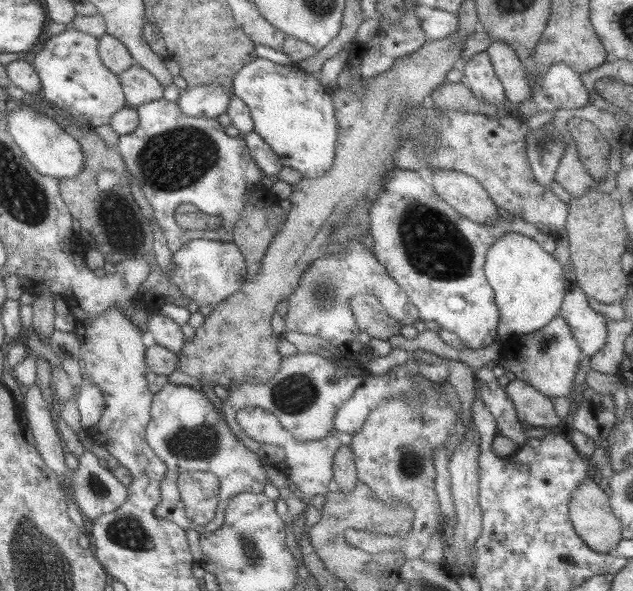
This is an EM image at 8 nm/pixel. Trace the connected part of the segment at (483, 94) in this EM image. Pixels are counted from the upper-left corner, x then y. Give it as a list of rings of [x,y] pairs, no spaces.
[[[487,52],[475,53],[461,66],[463,76],[461,82],[469,87],[477,99],[485,103],[501,105],[505,101],[501,81],[497,79]]]

